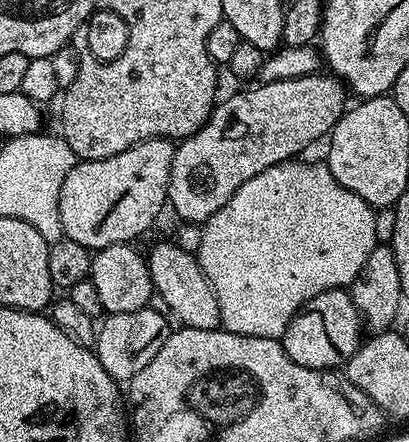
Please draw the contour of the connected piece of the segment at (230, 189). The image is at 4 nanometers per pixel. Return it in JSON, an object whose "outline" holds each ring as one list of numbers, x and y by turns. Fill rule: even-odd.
{"outline":[[331,74,286,78,269,84,261,83,259,87,252,88,249,92,236,92,225,100,223,97,212,109,208,121,194,135,176,144,168,183,168,204,176,211,177,221,203,225,214,213,222,210,226,202,230,202,230,198,238,190,238,186,242,186,242,182,250,182,254,174,262,174,262,170,270,166,307,153,304,151,315,140,323,141,331,133,332,127,346,111,346,85,343,80,338,80]]}

